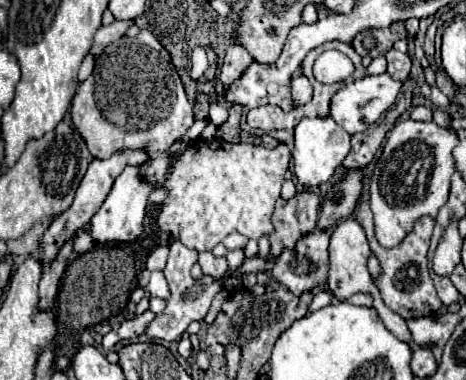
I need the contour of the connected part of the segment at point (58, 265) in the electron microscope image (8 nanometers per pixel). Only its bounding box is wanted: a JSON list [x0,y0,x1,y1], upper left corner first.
[40,237,74,309]

